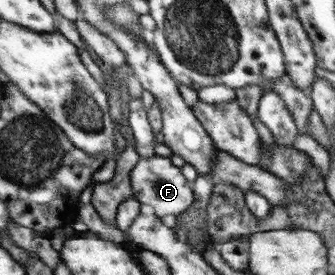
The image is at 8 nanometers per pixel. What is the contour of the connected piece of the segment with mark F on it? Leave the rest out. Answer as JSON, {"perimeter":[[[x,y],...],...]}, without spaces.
{"perimeter":[[[155,155],[149,160],[139,159],[129,172],[129,182],[133,198],[140,204],[151,206],[155,216],[160,219],[170,219],[187,212],[188,207],[194,202],[193,184],[183,176],[181,168],[175,166],[169,157]]]}

